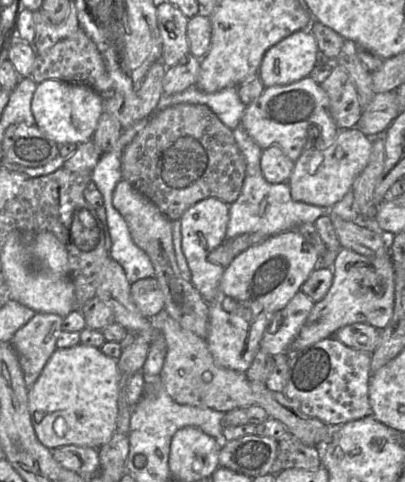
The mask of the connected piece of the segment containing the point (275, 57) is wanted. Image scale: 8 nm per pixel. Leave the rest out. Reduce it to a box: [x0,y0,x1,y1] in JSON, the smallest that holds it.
[258,29,318,87]

